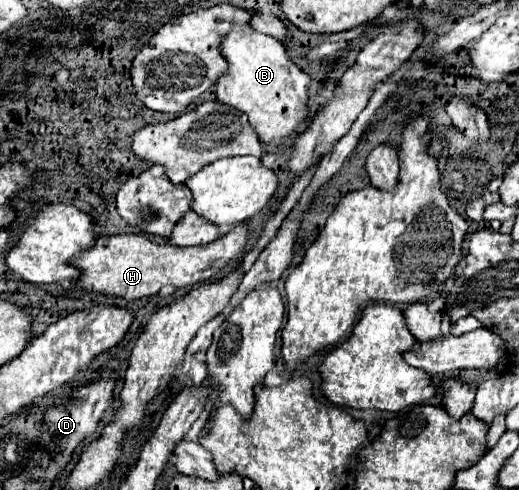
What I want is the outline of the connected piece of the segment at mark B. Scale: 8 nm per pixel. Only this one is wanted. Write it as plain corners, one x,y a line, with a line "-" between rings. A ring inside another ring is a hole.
252,27
232,29
232,33
228,33
228,37
220,43
220,51
228,61
228,69
224,77
216,81
216,97
222,103
246,113
258,137
266,139
272,153
278,153
284,147
282,139
294,133
298,125
308,119
306,101
310,77
290,61
278,39
272,39

